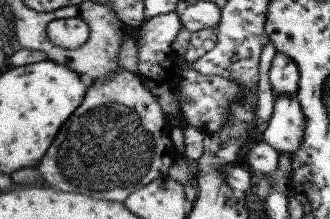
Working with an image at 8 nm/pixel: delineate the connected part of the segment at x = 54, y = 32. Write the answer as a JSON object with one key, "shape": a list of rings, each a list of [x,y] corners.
{"shape":[[[79,17],[55,19],[47,26],[49,40],[64,49],[83,46],[90,35],[90,25]]]}

